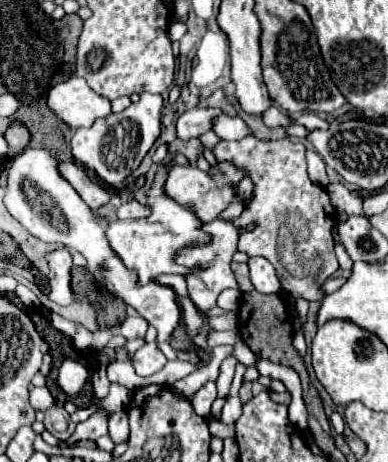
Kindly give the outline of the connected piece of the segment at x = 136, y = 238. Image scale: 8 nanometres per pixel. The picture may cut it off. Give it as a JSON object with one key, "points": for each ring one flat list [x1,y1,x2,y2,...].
{"points":[[174,160,162,166,162,170,156,172,148,192,146,200,150,202,150,216,138,218,138,220,120,220,112,222,106,230,108,242,112,250,126,262,126,266,138,270,140,282,150,282,158,278,160,274,180,274,180,276,190,276,198,272,200,268,186,268,176,264,176,254,178,250,192,246,192,244,210,244,212,236,202,230,200,218,190,210,190,206,178,204,174,198,166,194,166,178,170,168,174,166]]}

